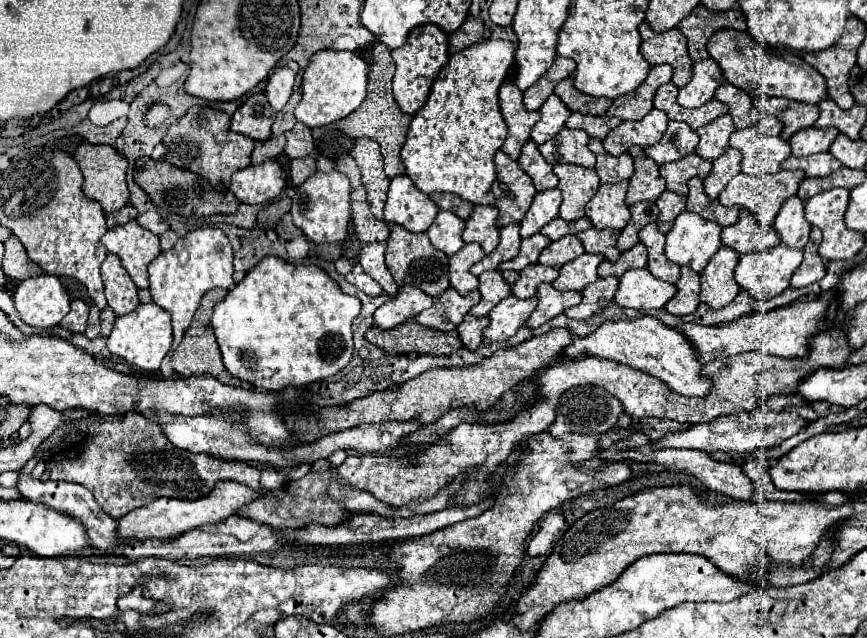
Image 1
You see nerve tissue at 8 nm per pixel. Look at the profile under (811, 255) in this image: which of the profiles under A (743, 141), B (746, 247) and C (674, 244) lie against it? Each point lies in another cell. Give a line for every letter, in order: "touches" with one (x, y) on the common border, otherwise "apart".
A: apart
B: apart
C: apart

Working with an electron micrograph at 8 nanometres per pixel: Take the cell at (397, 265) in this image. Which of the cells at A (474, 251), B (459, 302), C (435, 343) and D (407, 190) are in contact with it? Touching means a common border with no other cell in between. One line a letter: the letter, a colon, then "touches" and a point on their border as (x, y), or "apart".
A: touches (448, 272)
B: touches (442, 292)
C: apart
D: touches (408, 229)

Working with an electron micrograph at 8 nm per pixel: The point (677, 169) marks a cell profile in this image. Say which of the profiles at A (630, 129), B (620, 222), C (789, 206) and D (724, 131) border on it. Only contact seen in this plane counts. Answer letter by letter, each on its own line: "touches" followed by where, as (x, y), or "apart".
A: apart
B: apart
C: apart
D: touches (702, 157)

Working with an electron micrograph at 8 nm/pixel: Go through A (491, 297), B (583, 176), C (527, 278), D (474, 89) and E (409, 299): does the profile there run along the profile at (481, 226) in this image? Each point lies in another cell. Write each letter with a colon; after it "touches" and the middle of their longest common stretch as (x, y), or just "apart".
A: apart
B: apart
C: apart
D: touches (484, 204)
E: apart

